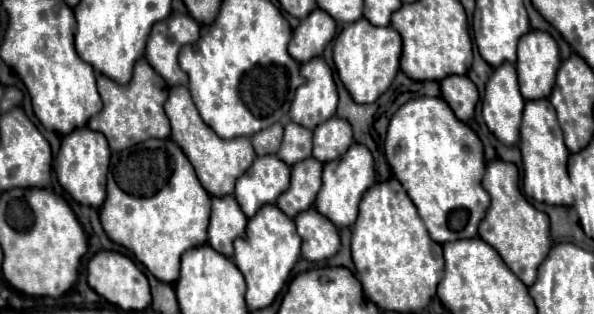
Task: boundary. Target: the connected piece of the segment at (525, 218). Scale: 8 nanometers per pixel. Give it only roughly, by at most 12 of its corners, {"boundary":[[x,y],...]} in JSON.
{"boundary":[[488,164],[492,202],[478,236],[532,286],[550,220],[518,188],[518,168]]}

